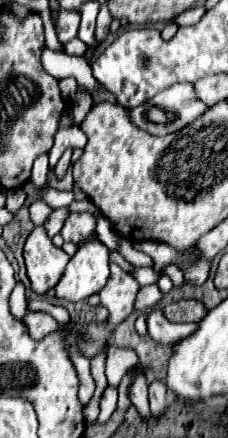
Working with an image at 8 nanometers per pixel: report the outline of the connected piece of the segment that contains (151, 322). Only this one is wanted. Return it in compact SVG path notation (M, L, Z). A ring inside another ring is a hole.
M153 309L147 315L147 329L149 329L149 335L157 343L161 343L161 345L173 345L173 341L179 341L179 339L187 337L189 333L193 333L197 329L197 325L195 323L173 325L171 321L165 319L165 315L159 309Z

